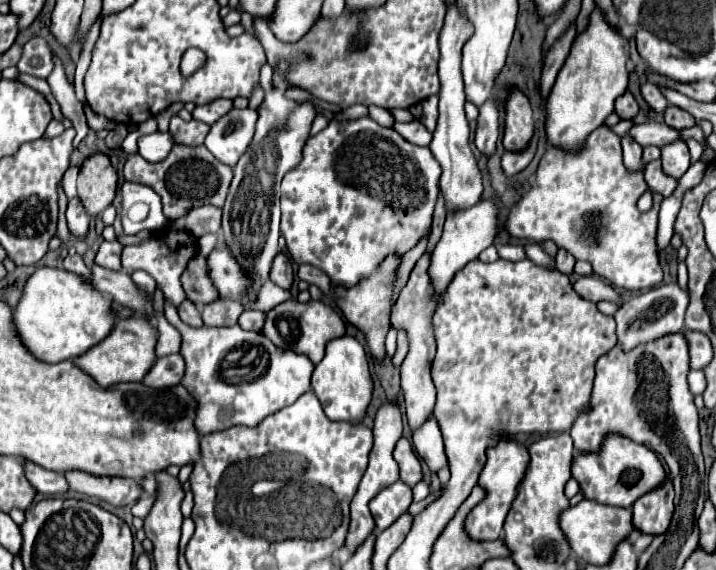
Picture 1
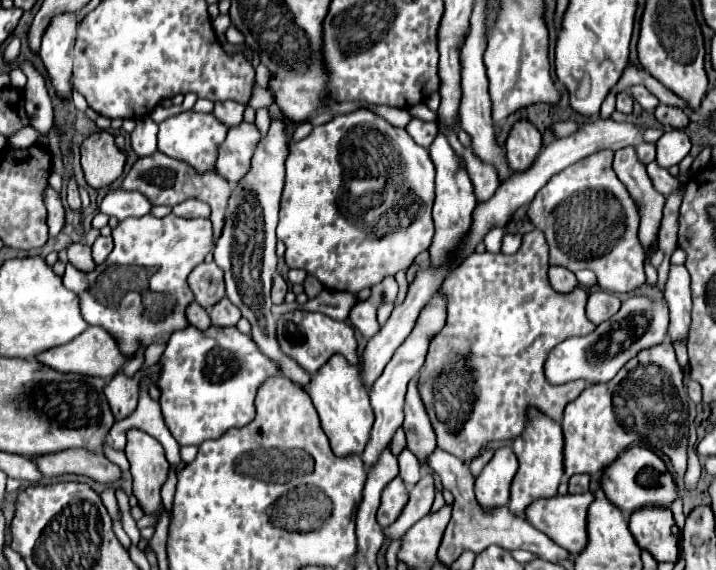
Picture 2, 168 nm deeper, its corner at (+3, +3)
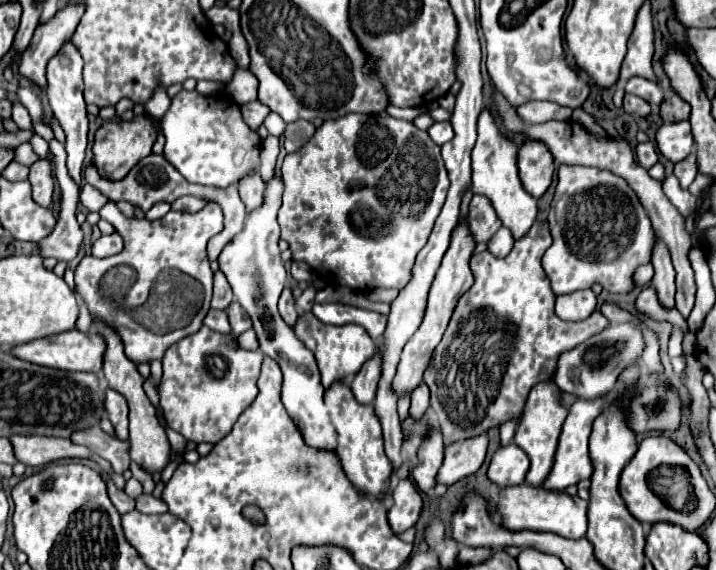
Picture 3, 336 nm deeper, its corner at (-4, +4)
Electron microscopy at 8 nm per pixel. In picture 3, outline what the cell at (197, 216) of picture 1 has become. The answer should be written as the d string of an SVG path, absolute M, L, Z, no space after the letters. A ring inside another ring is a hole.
M188 195L188 197L176 199L176 201L172 203L172 209L174 209L174 211L190 211L190 213L196 213L196 211L200 211L204 205L206 205L204 199Z

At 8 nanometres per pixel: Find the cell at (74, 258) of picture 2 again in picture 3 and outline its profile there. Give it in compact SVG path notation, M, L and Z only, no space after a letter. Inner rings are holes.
M54 139L50 143L50 151L56 155L54 157L54 175L62 189L62 205L60 205L60 215L58 215L54 231L48 237L38 241L38 251L42 257L54 257L58 261L70 263L76 257L78 247L84 239L84 233L82 233L80 225L76 223L80 187L76 187L76 183L72 183L72 179L68 175L64 145Z

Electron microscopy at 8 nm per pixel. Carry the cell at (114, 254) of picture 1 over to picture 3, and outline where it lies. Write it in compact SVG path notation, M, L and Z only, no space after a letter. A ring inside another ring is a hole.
M118 233L112 235L102 235L94 245L92 245L92 255L94 257L110 257L122 251L122 237Z

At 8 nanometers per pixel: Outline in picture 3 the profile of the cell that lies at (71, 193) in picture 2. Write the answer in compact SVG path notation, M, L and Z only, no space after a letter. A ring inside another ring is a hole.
M68 41L50 61L46 67L48 77L48 101L52 107L54 117L60 121L62 129L66 131L66 153L68 153L68 171L72 179L82 185L82 163L84 163L84 151L86 151L86 135L88 135L88 115L86 115L86 103L82 95L82 57L78 49Z

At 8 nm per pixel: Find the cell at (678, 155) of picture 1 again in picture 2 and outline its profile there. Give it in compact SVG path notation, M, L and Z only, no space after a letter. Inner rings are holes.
M671 130L665 132L657 140L657 164L661 168L671 168L679 164L691 150L691 142L683 130Z

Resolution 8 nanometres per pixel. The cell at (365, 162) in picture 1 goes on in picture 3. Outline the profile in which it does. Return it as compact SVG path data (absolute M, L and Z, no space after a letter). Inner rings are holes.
M348 113L340 119L324 121L300 151L286 155L282 165L282 181L284 193L278 223L282 229L280 237L288 241L292 259L308 263L320 277L326 277L334 285L358 291L376 287L402 289L408 279L412 279L416 255L428 241L450 185L440 149L432 143L430 135L408 121L390 117L388 113ZM424 211L426 229L408 229L410 219L422 217Z

